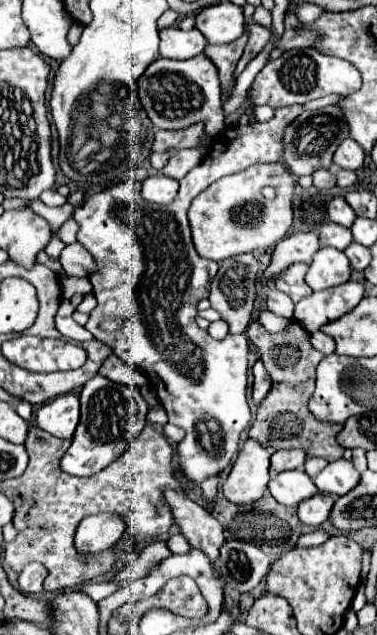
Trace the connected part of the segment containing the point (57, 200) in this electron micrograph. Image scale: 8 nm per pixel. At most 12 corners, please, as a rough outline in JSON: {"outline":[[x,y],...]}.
{"outline":[[46,190],[40,196],[46,206],[62,206],[66,198],[56,190]]}

